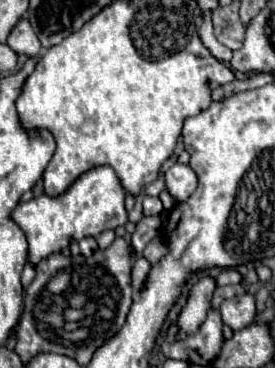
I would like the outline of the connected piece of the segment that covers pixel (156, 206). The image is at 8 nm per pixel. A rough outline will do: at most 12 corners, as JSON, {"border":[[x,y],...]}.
{"border":[[146,195],[144,215],[160,215],[160,197]]}

